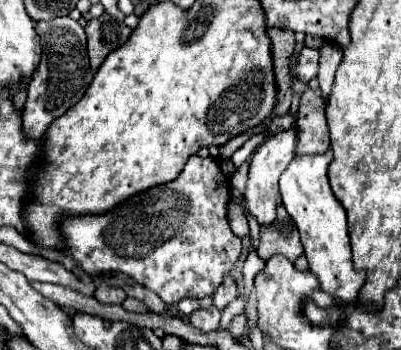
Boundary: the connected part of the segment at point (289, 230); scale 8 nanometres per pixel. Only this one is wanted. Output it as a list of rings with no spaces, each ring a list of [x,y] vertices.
[[[283,206],[277,208],[277,218],[271,226],[261,230],[261,244],[257,250],[261,260],[269,260],[275,254],[283,254],[287,260],[295,262],[303,254],[303,246],[299,242],[299,232],[291,216]]]

